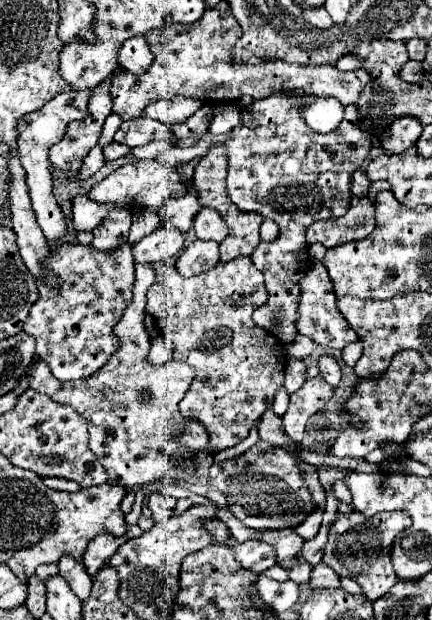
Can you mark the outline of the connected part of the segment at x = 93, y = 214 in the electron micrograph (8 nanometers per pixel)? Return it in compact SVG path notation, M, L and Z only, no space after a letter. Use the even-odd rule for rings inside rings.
M74 196L74 228L76 230L94 230L112 210L120 210L120 206L116 206L114 202L106 202L106 204L98 204L92 202L88 196Z

